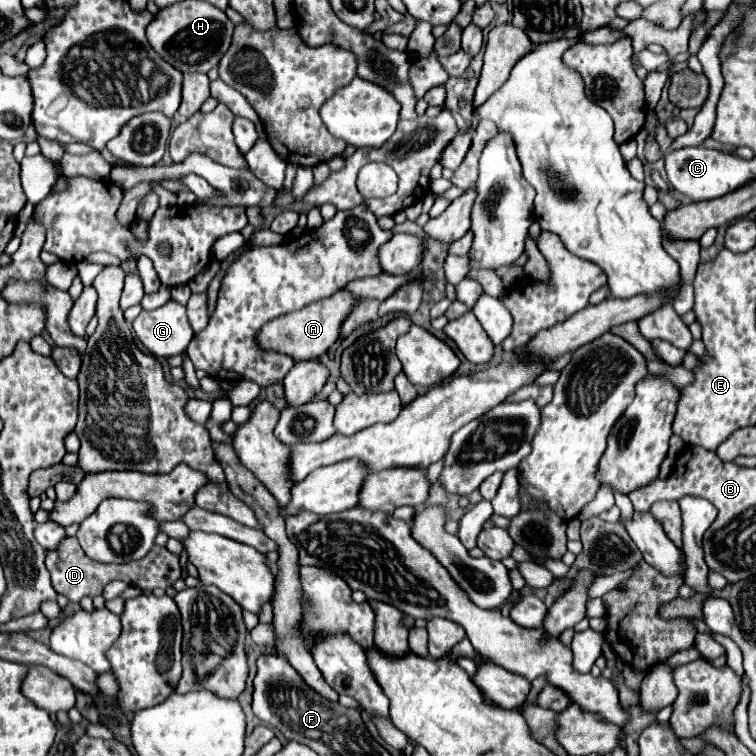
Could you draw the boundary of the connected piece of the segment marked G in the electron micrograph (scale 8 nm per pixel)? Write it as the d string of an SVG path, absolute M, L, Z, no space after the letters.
M169 300L157 310L143 310L133 320L133 330L137 340L155 358L171 358L183 354L193 338L189 328L185 306Z

